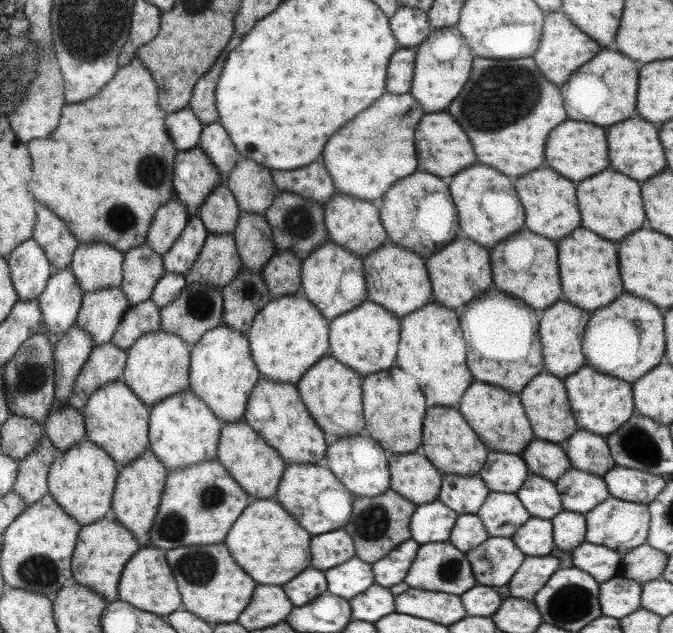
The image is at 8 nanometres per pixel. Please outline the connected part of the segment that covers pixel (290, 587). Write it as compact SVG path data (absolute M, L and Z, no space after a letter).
M307 568L301 574L297 574L293 580L289 580L283 590L293 606L309 604L315 596L325 592L325 578L323 571Z

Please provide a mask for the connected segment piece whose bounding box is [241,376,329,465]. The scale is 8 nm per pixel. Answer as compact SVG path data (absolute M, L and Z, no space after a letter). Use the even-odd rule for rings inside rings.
M260 376L249 393L241 420L253 427L266 444L269 442L268 446L277 450L286 465L323 463L329 438L319 429L305 409L296 385L271 381Z

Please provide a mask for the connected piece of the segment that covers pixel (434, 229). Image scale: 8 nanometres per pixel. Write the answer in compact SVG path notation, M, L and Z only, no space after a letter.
M417 170L396 180L377 203L387 241L427 259L459 237L457 211L447 188L437 176Z

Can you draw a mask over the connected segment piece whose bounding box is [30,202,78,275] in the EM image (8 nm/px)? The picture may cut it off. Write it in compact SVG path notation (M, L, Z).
M37 202L35 214L35 224L30 239L43 249L52 275L70 265L73 251L78 243L70 230L65 227L65 223L43 204Z

